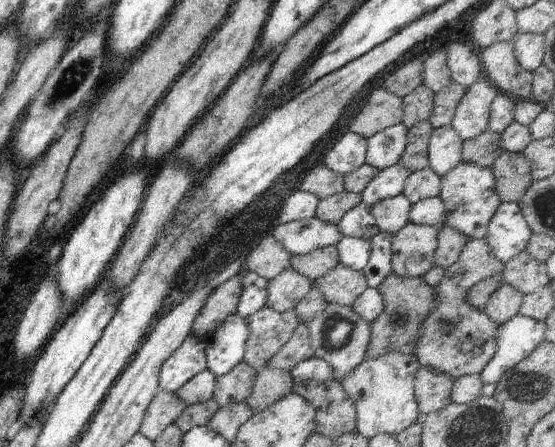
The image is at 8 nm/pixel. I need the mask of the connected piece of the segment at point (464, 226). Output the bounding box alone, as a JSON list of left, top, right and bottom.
[439,162,501,240]

